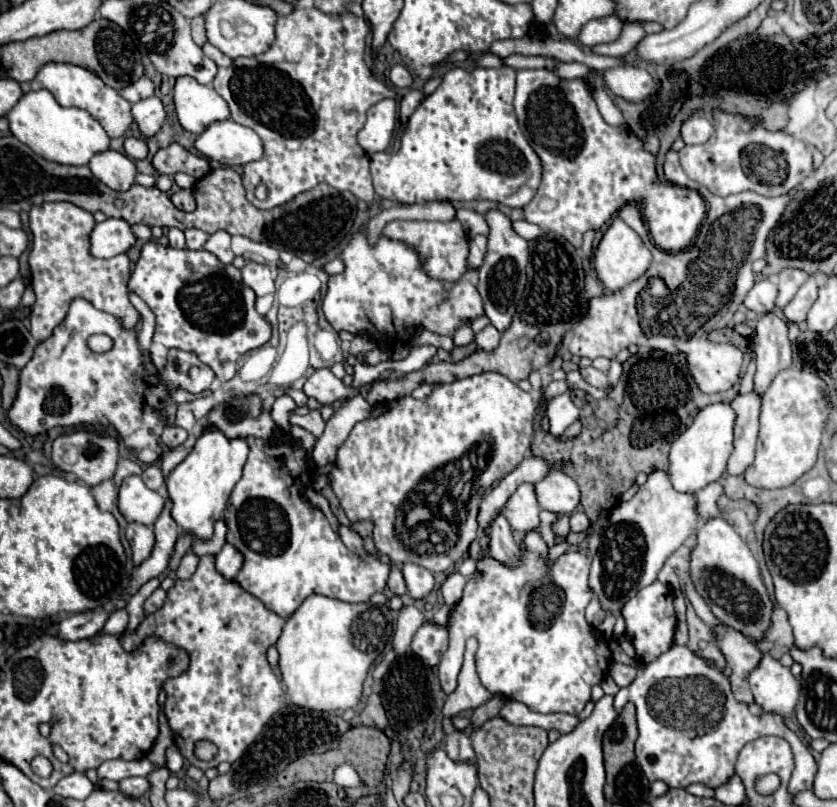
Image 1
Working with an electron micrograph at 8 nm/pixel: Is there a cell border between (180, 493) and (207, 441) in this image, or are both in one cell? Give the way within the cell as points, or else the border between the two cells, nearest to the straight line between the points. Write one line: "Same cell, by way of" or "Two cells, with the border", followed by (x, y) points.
Same cell, by way of (184, 493)

